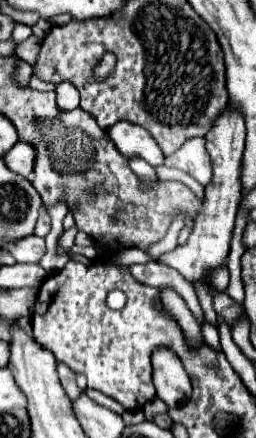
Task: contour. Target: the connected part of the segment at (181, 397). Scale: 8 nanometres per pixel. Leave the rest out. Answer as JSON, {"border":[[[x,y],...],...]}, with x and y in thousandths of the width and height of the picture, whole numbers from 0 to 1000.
{"border":[[[617,795],[609,808],[594,808],[594,836],[602,836],[594,868],[609,904],[656,932],[695,932],[727,922],[750,904],[750,881],[742,881],[742,858],[703,831],[703,817],[672,799]]]}

